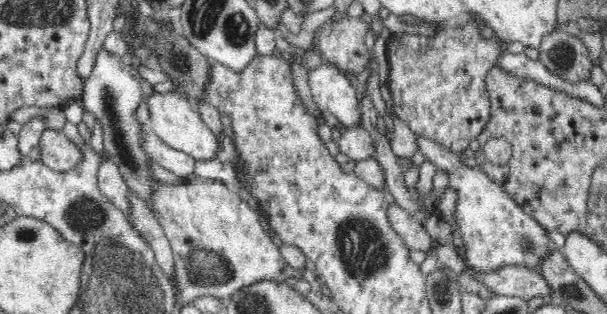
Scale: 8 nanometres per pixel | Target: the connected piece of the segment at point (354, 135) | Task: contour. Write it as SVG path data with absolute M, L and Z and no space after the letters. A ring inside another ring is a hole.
M362 122L351 129L342 130L339 144L340 152L355 162L374 158L376 151L372 134L363 128Z

